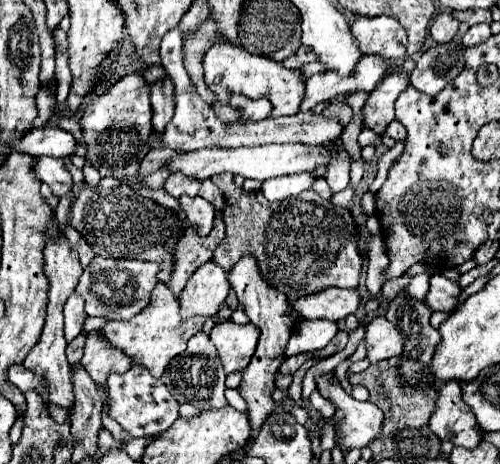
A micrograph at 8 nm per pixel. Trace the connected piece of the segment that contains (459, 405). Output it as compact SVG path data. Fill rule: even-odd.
M445 382L439 390L437 408L429 420L429 428L441 440L449 440L455 446L475 448L481 442L483 432L475 422L471 406L463 400L461 382Z

